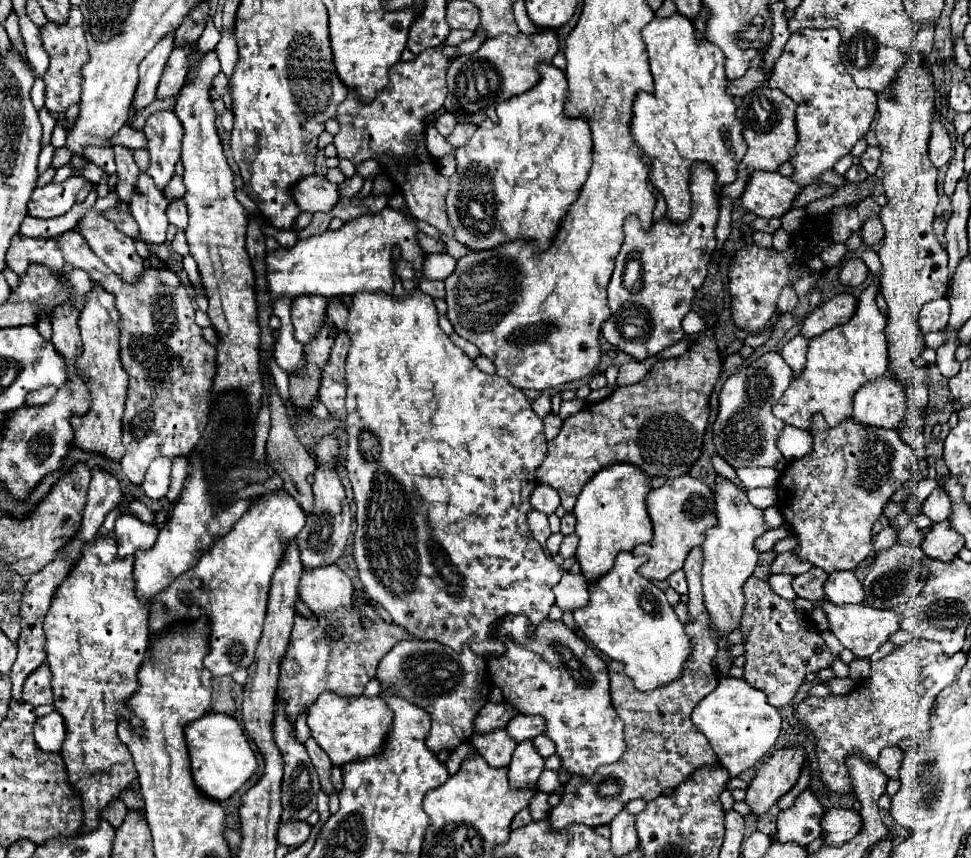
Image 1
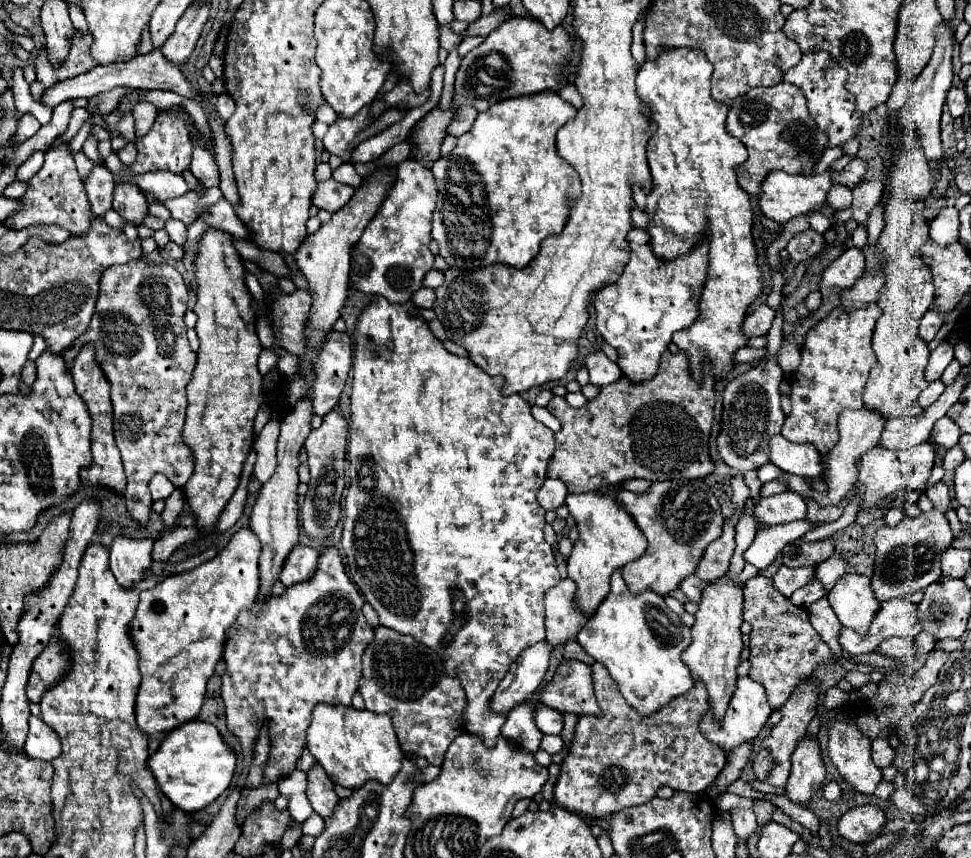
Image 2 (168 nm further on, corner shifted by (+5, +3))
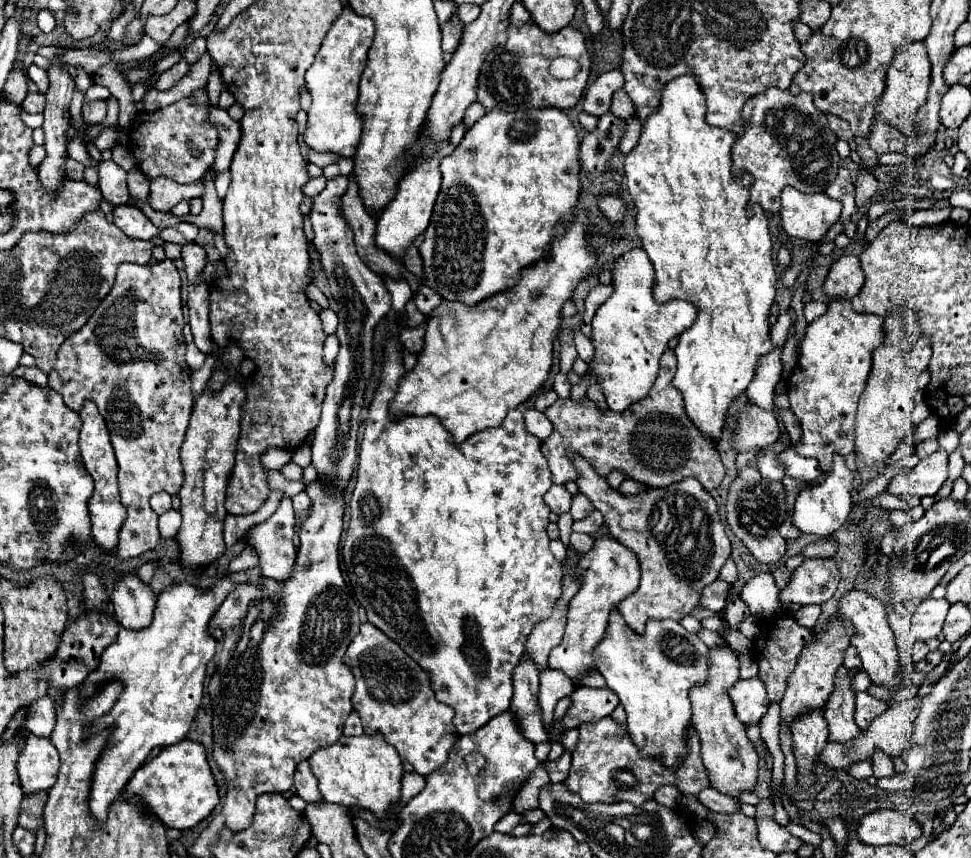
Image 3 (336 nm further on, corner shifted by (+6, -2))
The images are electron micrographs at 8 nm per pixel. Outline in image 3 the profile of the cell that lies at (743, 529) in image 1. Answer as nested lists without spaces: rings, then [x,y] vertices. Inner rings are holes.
[[[730,647],[710,649],[710,671],[706,683],[690,691],[692,703],[692,725],[700,737],[700,755],[708,771],[710,787],[732,799],[740,799],[744,791],[752,791],[758,781],[758,753],[746,737],[746,727],[734,713],[734,705],[728,697],[728,689],[740,679],[738,655]]]

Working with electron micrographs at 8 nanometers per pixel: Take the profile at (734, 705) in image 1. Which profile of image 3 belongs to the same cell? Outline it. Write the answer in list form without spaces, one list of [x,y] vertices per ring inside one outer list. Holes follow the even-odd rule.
[[[758,677],[752,679],[738,679],[738,683],[730,689],[730,699],[734,703],[734,711],[738,719],[748,725],[756,723],[768,711],[768,697],[766,687]]]

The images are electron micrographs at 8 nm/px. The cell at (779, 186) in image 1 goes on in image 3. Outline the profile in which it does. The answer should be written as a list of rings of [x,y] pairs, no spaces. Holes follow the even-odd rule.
[[[792,187],[782,189],[782,227],[790,237],[810,243],[822,241],[828,229],[840,219],[842,205],[826,193],[800,193]]]

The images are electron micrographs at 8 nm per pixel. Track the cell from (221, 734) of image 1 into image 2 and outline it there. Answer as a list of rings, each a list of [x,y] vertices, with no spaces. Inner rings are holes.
[[[197,718],[167,732],[159,750],[149,758],[149,768],[163,794],[173,802],[173,806],[185,812],[197,812],[217,800],[229,788],[235,766],[237,754],[233,746],[223,740],[215,724],[201,722]]]

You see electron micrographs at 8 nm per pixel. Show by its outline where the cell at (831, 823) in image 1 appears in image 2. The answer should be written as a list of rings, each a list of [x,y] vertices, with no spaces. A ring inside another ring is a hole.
[[[857,806],[847,810],[839,820],[837,820],[837,830],[843,838],[851,842],[867,842],[873,840],[881,826],[885,824],[883,810],[877,806]]]

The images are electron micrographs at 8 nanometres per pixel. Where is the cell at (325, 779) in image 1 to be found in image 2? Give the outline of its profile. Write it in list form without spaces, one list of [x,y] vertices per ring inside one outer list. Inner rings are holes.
[[[313,766],[313,770],[307,772],[309,776],[309,784],[307,784],[307,796],[311,800],[311,806],[317,814],[321,814],[323,818],[331,816],[335,804],[337,804],[337,794],[333,792],[333,782],[331,778],[325,774],[325,770],[321,770],[321,766]]]

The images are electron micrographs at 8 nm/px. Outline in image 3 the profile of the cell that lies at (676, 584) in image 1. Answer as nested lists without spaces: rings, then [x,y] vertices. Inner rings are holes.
[[[716,579],[712,585],[708,585],[704,589],[704,595],[702,595],[702,607],[714,611],[714,613],[720,613],[726,605],[726,597],[728,597],[728,591],[730,591],[730,585],[722,579]]]

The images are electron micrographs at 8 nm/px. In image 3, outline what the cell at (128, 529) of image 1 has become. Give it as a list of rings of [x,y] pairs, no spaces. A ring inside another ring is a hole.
[[[136,573],[124,575],[112,593],[112,607],[118,623],[128,629],[144,629],[152,623],[156,599],[150,585],[144,585]]]

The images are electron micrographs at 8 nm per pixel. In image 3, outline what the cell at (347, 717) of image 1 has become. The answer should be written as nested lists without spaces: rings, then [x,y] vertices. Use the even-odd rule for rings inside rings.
[[[360,735],[360,737],[340,737],[334,745],[316,751],[308,759],[314,777],[318,779],[318,789],[328,803],[338,803],[344,807],[358,807],[370,811],[380,819],[380,831],[396,829],[396,813],[392,805],[400,801],[400,781],[404,775],[402,761],[394,747],[388,747],[380,735]]]

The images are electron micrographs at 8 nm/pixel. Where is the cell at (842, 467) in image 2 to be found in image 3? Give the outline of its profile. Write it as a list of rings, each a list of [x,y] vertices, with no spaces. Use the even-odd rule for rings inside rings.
[[[834,455],[834,465],[832,465],[828,477],[822,483],[810,487],[808,491],[798,493],[794,511],[792,511],[792,525],[802,533],[812,533],[812,535],[820,535],[820,537],[828,537],[834,531],[838,531],[846,523],[846,519],[852,511],[852,497],[850,497],[852,479],[854,479],[854,475],[844,465],[842,455]]]

